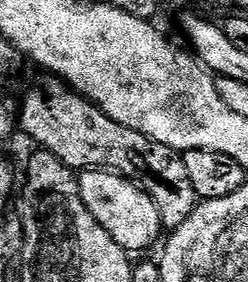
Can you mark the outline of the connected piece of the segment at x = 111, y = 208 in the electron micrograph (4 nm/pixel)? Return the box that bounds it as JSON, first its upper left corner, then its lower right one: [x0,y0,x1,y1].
[79,170,162,254]

